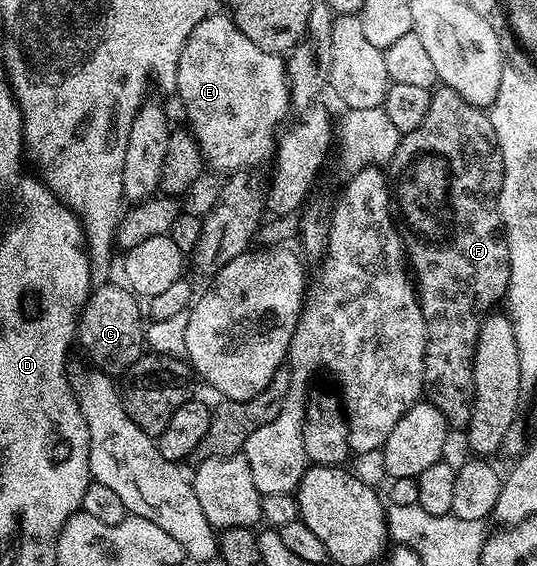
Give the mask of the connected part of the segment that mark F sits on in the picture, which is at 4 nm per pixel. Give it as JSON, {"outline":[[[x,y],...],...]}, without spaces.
{"outline":[[[436,87],[431,92],[425,122],[400,139],[389,163],[389,172],[393,177],[393,200],[401,217],[405,260],[417,285],[419,305],[427,327],[423,392],[452,429],[463,430],[468,427],[471,409],[475,406],[473,362],[479,327],[494,309],[491,307],[506,297],[511,273],[509,246],[498,206],[499,192],[503,188],[503,159],[490,115],[484,109],[465,102],[457,90]]]}

